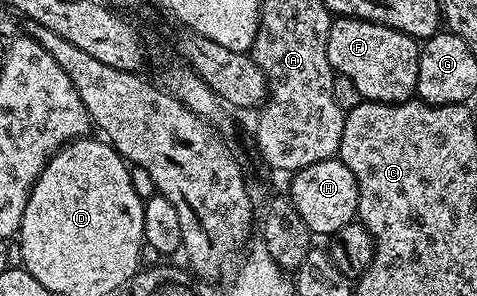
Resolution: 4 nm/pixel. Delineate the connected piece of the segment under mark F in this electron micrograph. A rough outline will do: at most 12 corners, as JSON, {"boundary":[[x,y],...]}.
{"boundary":[[332,19],[329,62],[364,101],[412,99],[420,45],[384,24]]}

